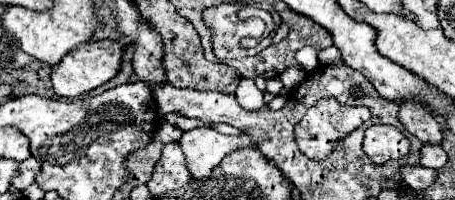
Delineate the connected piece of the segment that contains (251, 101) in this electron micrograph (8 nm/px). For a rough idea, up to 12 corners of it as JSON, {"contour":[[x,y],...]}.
{"contour":[[241,79],[235,97],[245,109],[263,107],[263,93]]}

